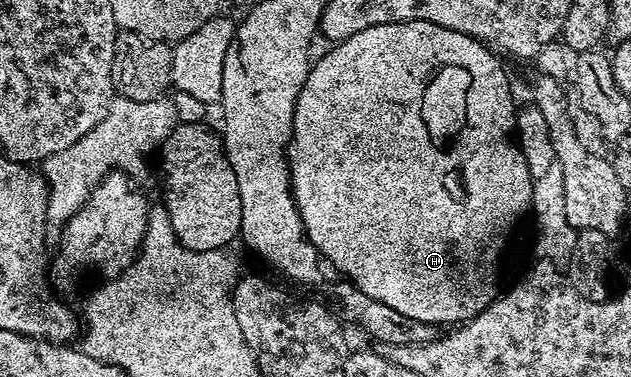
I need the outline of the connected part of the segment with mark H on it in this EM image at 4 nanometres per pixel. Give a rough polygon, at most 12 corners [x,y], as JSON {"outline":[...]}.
{"outline":[[427,20],[310,65],[319,257],[457,326],[534,189],[499,57]]}

